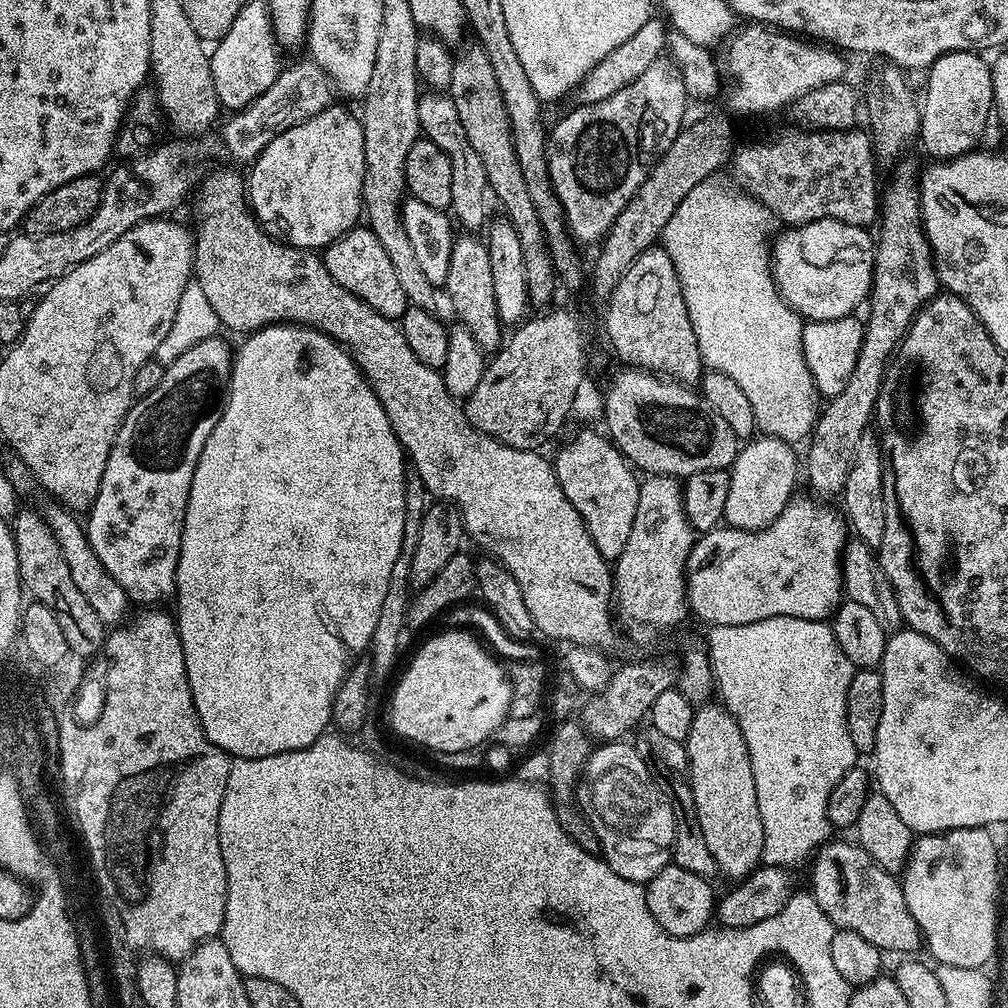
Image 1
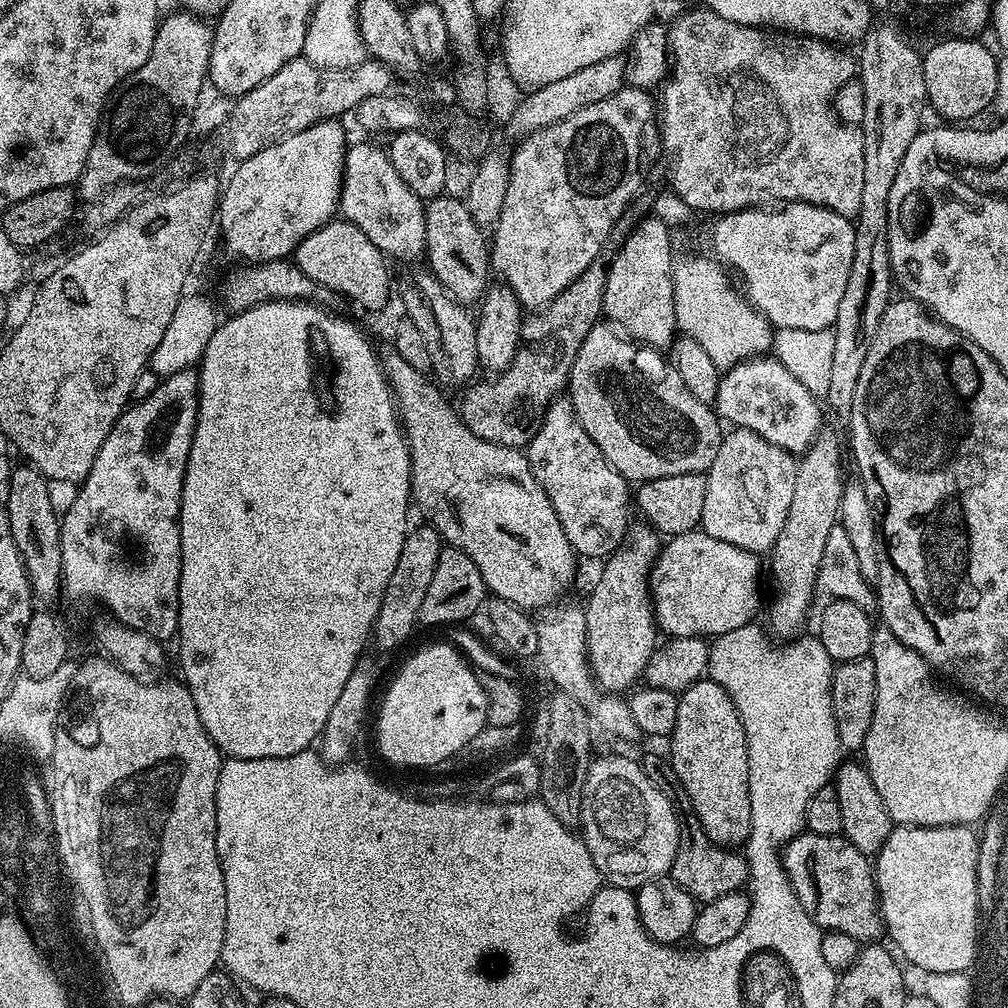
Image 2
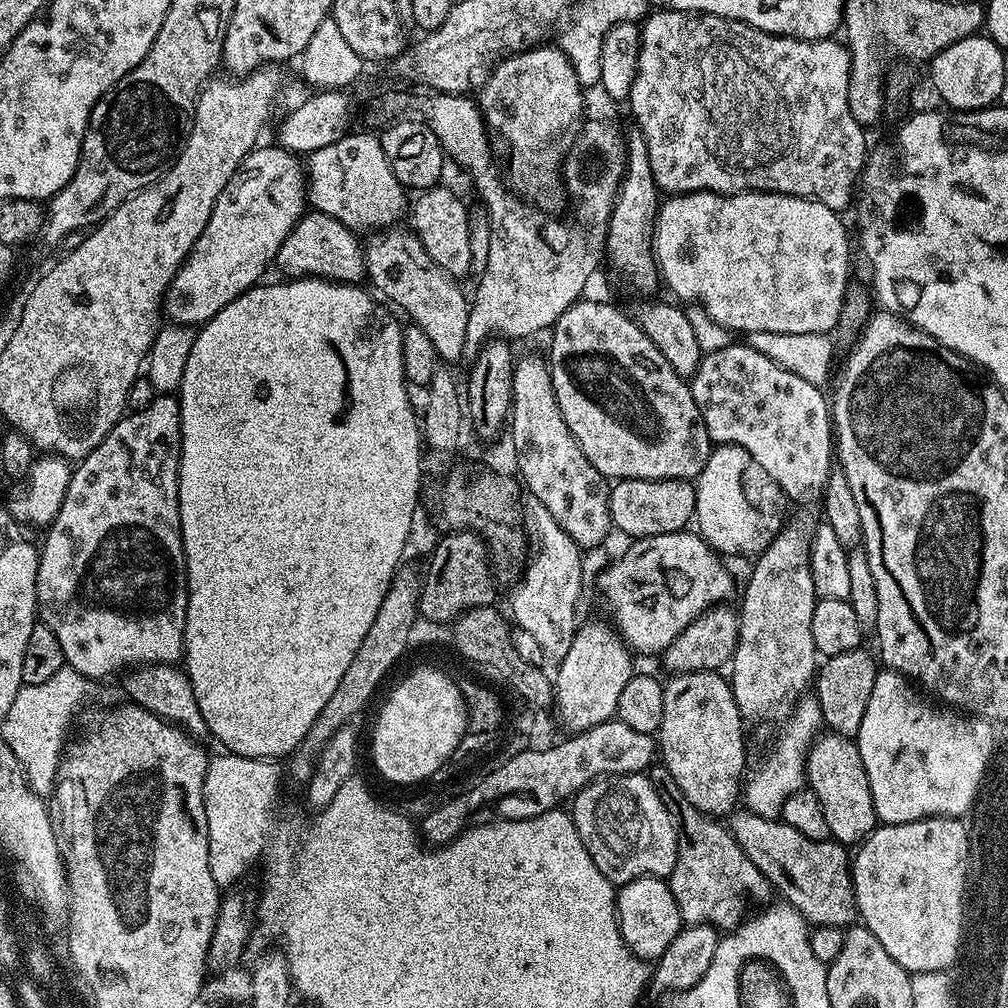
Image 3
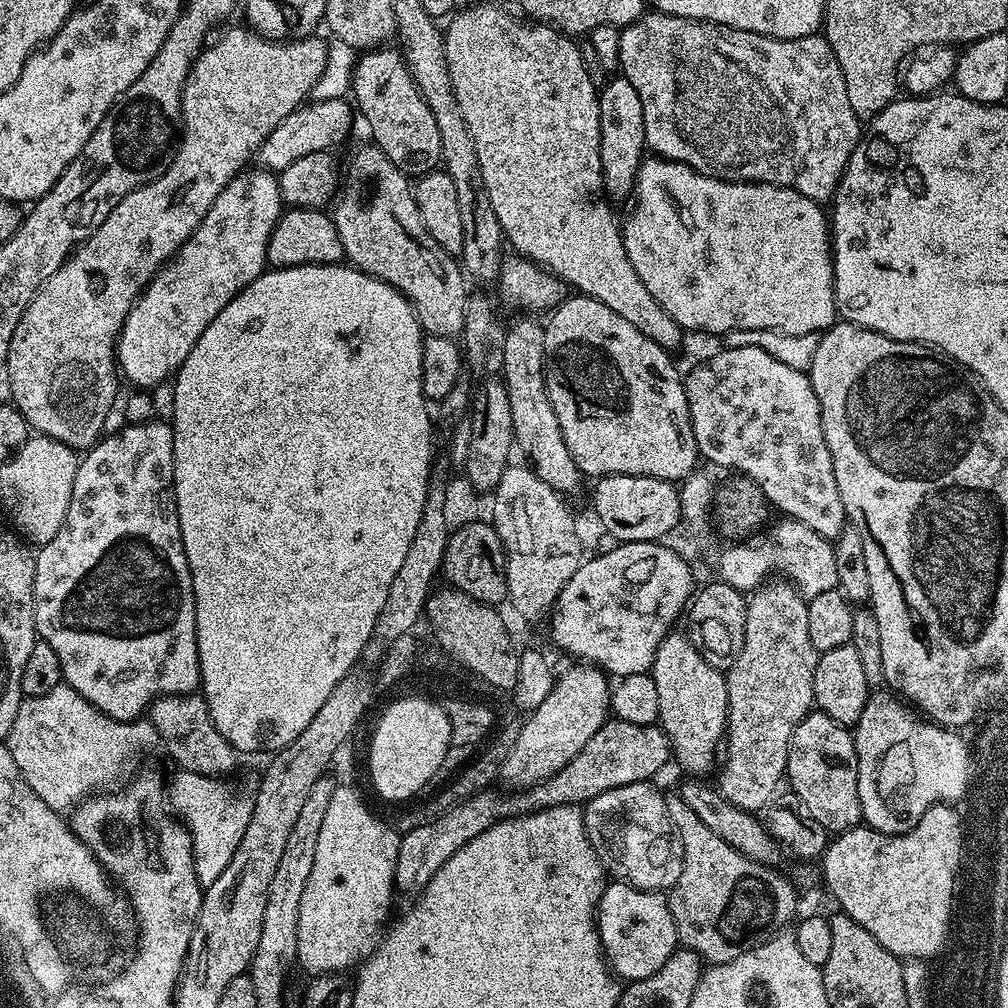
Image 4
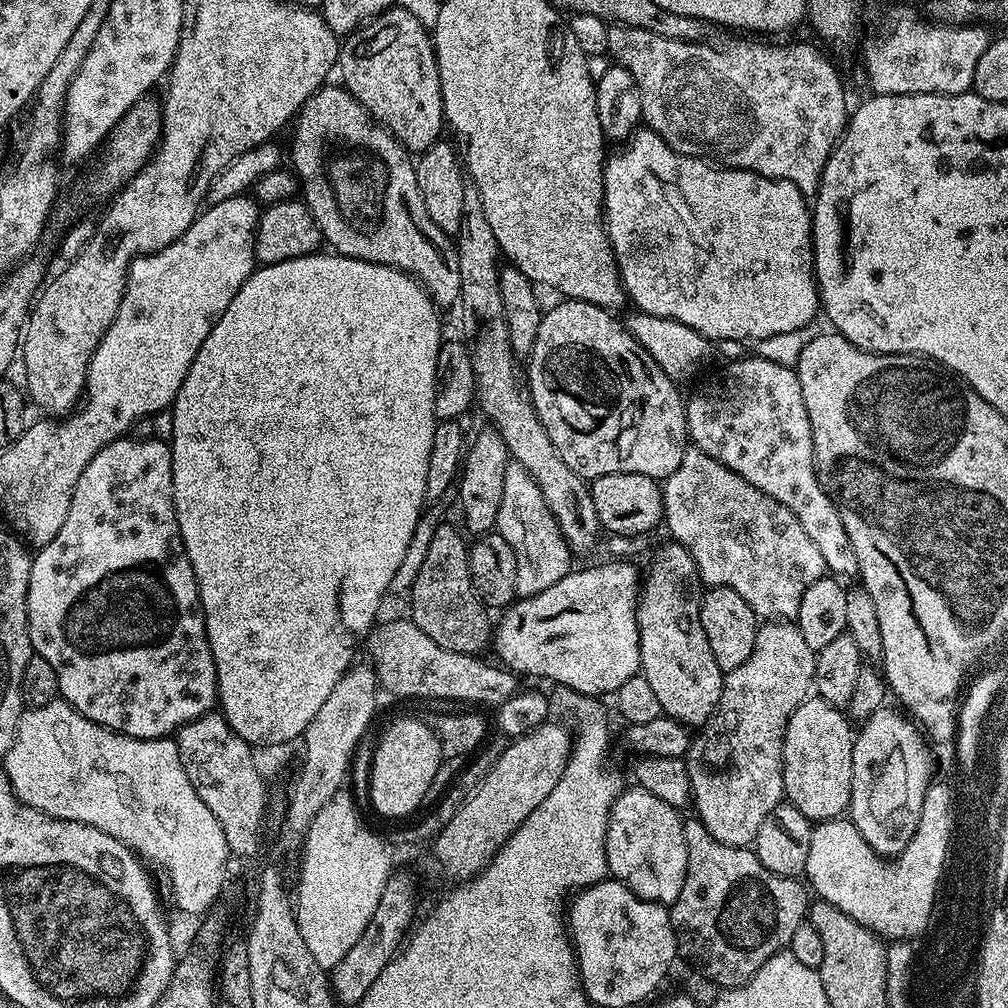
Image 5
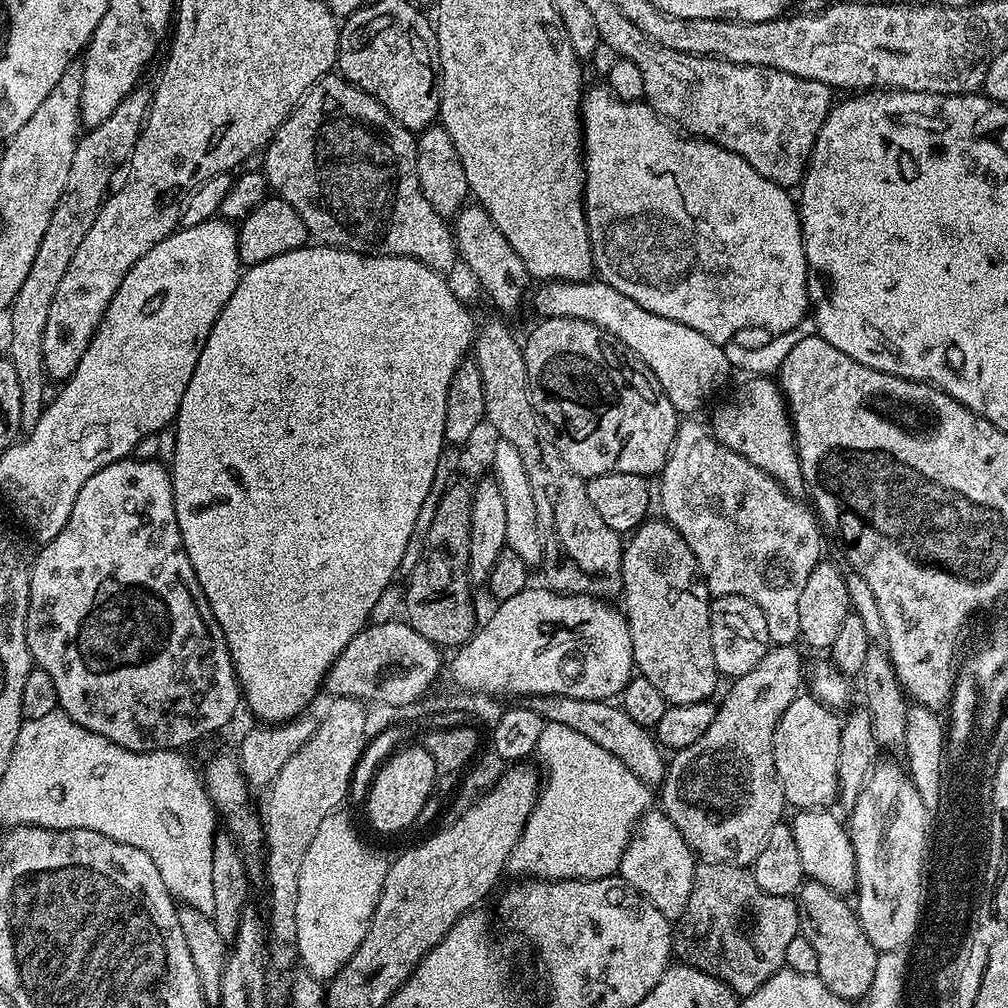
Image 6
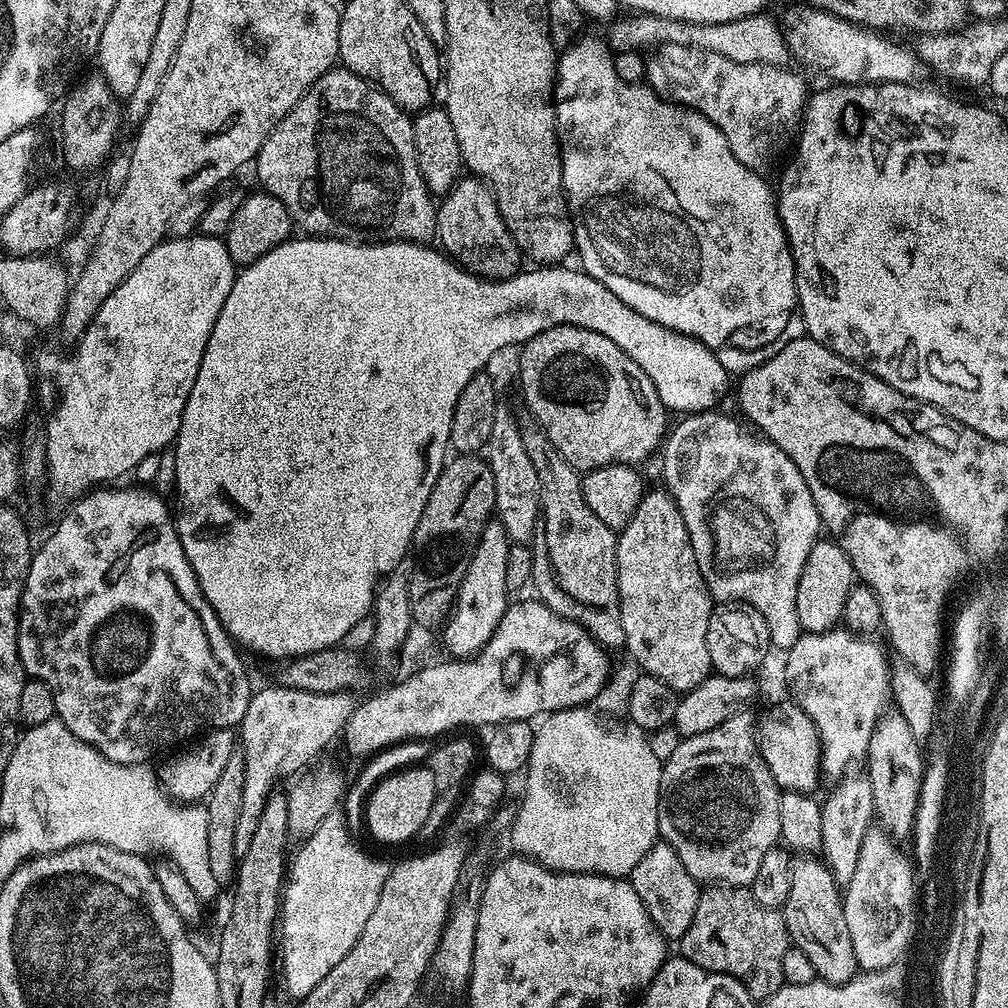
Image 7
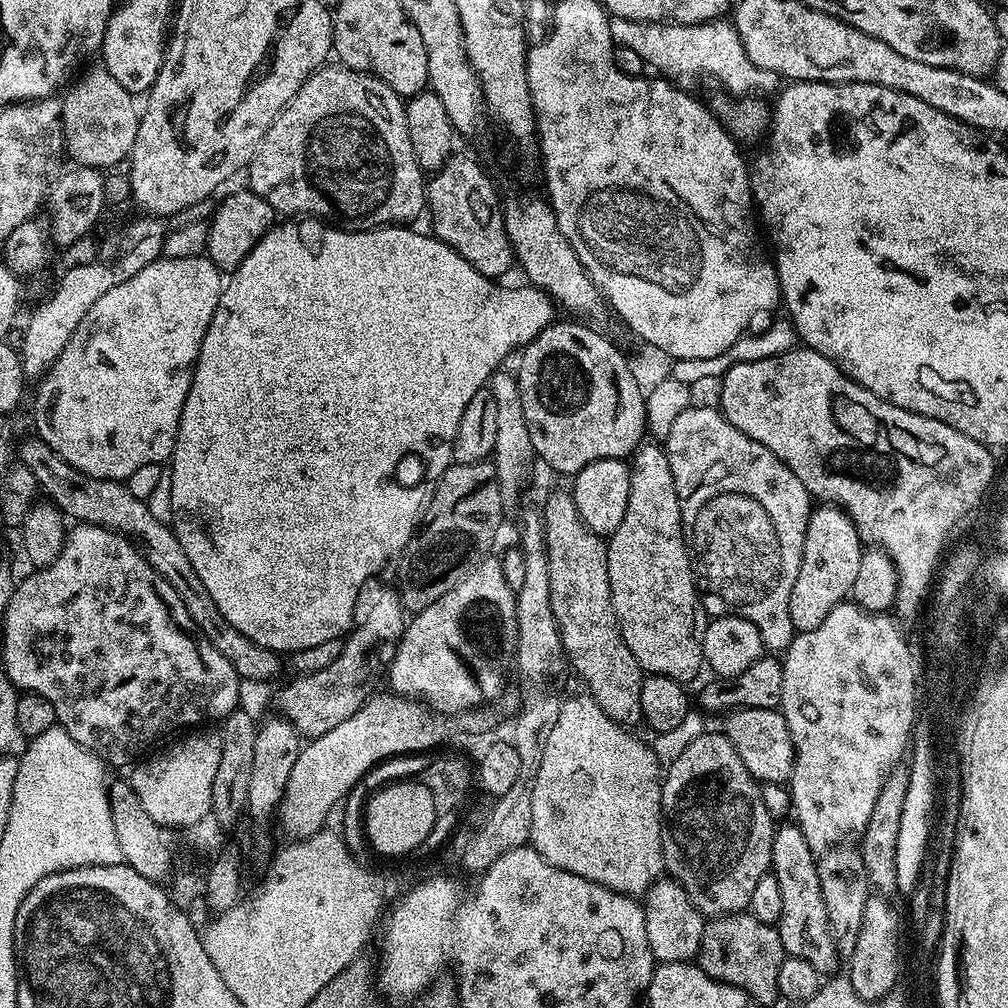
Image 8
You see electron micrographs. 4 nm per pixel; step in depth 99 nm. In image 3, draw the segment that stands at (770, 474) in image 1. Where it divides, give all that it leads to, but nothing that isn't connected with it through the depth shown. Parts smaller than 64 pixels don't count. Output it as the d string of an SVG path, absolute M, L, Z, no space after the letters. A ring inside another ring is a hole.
M717 445L694 487L697 531L718 554L757 556L784 526L784 512L788 506L784 492L766 470L754 462L753 455L740 446Z

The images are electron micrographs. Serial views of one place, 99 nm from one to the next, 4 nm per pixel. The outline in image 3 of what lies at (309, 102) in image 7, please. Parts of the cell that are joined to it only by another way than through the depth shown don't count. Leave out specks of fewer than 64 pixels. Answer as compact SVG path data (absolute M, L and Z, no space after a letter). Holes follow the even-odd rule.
M389 226L383 229L382 234L377 235L380 236L377 240L372 240L369 244L367 241L367 279L372 279L373 285L371 284L371 287L385 301L393 300L393 302L388 301L393 305L408 304L408 316L410 318L408 320L426 332L427 337L434 344L434 348L436 348L441 361L452 362L448 360L461 359L464 356L464 347L466 346L466 322L468 321L468 310L470 307L469 297L464 297L464 292L460 289L461 281L457 277L451 276L446 270L442 270L442 266L430 256L426 250L426 246L416 237L411 227L400 227Z

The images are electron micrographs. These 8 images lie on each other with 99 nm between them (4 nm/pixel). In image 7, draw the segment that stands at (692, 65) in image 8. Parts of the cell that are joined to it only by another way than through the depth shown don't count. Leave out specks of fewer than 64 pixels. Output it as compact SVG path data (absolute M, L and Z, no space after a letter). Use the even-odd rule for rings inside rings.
M648 13L626 14L617 17L609 25L606 39L613 53L645 50L660 47L661 44L690 45L692 48L705 49L707 52L722 54L739 64L770 64L787 67L791 63L791 52L785 42L783 29L779 23L768 16L769 13L756 13L734 22L714 24L686 23L682 20L664 19Z

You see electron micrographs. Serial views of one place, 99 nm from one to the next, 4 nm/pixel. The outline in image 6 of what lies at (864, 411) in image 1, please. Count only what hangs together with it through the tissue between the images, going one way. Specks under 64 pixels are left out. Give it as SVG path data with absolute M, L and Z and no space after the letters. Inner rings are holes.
M776 646L766 654L766 658L762 658L762 662L758 662L758 666L754 666L754 670L750 670L750 674L742 674L735 677L731 681L732 684L728 688L728 693L724 696L724 701L719 701L716 713L714 714L714 722L710 722L710 726L706 729L706 734L702 734L702 738L698 738L698 742L694 742L694 746L686 746L679 749L675 753L676 756L667 761L666 771L664 774L664 782L658 788L658 804L665 814L674 822L674 826L678 826L678 830L682 834L682 838L692 848L693 853L697 857L703 858L708 862L717 864L739 864L741 866L751 866L758 858L758 850L762 850L762 842L766 842L766 838L770 838L770 830L774 830L774 826L781 823L785 819L784 808L786 809L786 801L784 791L780 785L780 779L776 773L774 766L774 730L779 726L782 714L786 710L786 706L790 706L790 702L794 702L794 698L801 695L802 681L806 676L806 664L800 661L799 647L796 646Z

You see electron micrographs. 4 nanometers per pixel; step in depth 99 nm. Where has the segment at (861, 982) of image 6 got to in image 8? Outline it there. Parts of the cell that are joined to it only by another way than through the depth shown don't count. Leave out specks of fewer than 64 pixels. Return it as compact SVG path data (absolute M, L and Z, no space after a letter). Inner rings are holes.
M789 822L775 829L772 833L772 867L771 875L778 878L778 884L782 886L782 914L780 915L780 937L782 938L782 946L785 953L790 956L797 956L806 962L810 962L810 966L814 966L814 970L818 970L822 974L832 974L836 967L842 961L840 952L837 951L836 943L833 940L831 926L828 924L826 902L823 901L822 886L819 884L819 870L817 868L817 853L810 850L810 846L806 842L806 834L802 834L800 825L795 822Z

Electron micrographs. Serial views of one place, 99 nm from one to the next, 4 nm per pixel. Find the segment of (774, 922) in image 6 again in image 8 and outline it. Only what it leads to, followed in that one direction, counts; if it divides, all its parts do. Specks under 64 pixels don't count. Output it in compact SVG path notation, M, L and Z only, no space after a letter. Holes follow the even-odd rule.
M729 914L709 919L705 923L698 966L707 976L723 984L733 984L755 998L760 1005L768 1006L781 999L778 970L782 970L785 955L779 927L758 922L758 918L751 914Z

